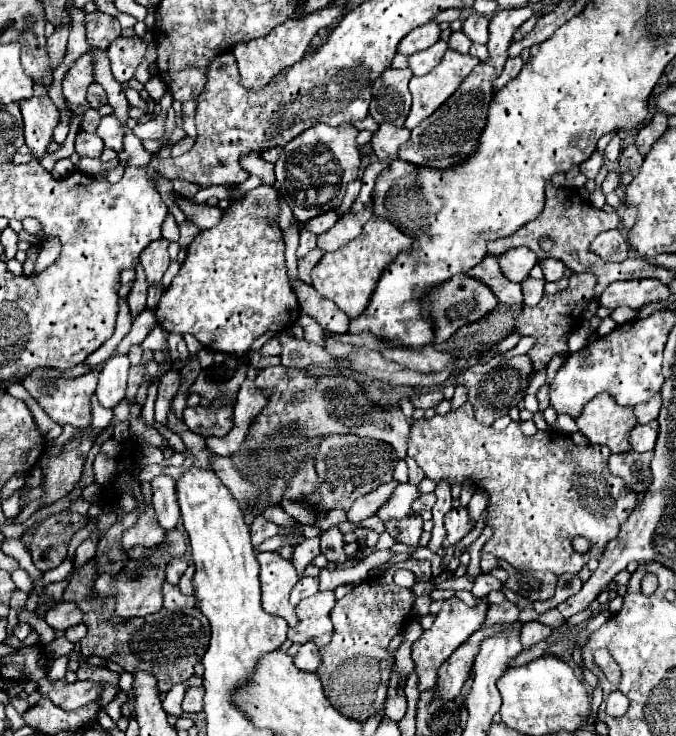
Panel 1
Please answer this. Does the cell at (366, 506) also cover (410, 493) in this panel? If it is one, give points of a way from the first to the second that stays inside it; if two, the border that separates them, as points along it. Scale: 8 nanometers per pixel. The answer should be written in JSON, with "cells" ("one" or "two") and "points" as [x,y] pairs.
{"cells":"two","points":[[375,514],[380,509],[380,506],[387,502],[387,499],[393,494],[398,484]]}

